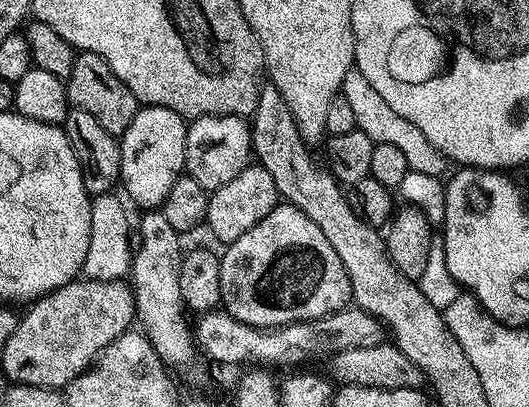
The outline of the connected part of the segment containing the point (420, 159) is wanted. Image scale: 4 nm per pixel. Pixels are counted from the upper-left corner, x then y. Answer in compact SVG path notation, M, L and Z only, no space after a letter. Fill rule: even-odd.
M357 70L344 74L340 95L347 100L348 107L352 109L352 115L356 117L357 131L368 134L368 138L372 138L374 144L397 146L403 152L410 171L436 177L443 175L442 171L448 167L446 157L440 154L440 150L436 150L436 146L432 146L432 142L428 142L428 138L424 138L424 133L417 126L412 126L408 118L396 114L396 110L392 110L392 106L388 106L388 102L384 102L384 98L376 94L375 88L369 84L368 78L364 78L364 74L360 74Z

